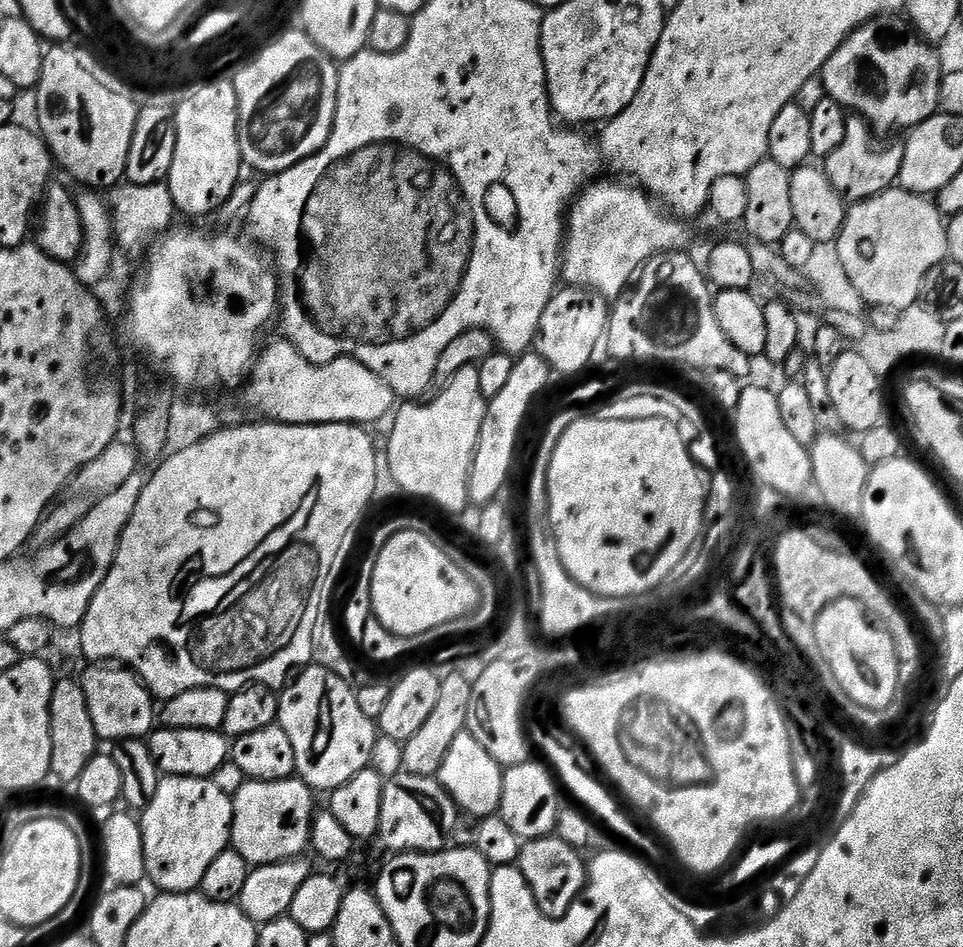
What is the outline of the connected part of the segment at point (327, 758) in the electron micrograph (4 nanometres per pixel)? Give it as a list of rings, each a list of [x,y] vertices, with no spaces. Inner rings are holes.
[[[308,666],[279,693],[278,727],[286,730],[290,744],[294,746],[299,779],[313,790],[321,788],[325,794],[345,787],[372,763],[372,751],[378,739],[378,728],[362,710],[362,706],[358,706],[358,698],[352,687],[349,681],[338,678],[338,674],[327,672],[319,666]]]

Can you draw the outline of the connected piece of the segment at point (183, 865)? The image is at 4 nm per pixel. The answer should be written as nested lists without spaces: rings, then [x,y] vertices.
[[[164,776],[156,787],[150,806],[142,809],[138,816],[142,846],[145,852],[147,879],[160,887],[161,893],[195,892],[199,889],[210,862],[218,858],[229,847],[232,839],[232,796],[220,789],[215,779],[203,776]]]

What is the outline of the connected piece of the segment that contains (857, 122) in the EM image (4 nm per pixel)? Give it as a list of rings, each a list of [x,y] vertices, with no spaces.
[[[859,118],[849,119],[842,146],[838,146],[838,150],[834,150],[834,154],[830,154],[823,161],[824,173],[828,175],[830,182],[845,201],[855,202],[874,198],[899,181],[902,166],[901,153],[887,152],[875,138],[877,139],[873,129],[865,121]]]

